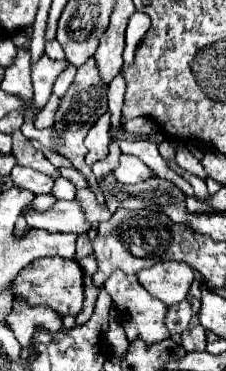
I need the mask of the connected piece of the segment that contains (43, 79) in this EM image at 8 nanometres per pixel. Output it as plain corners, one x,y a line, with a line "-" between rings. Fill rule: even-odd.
42,56
40,62
32,66
32,82
34,82
34,110
44,108
52,94
54,80
68,68
66,60
50,60

